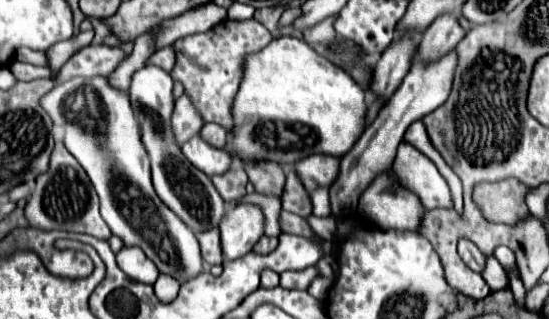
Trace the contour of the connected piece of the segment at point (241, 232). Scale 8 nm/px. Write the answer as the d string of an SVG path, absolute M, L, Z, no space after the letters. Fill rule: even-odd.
M241 203L225 213L219 229L225 259L239 259L247 255L261 239L265 229L265 217L259 205Z

